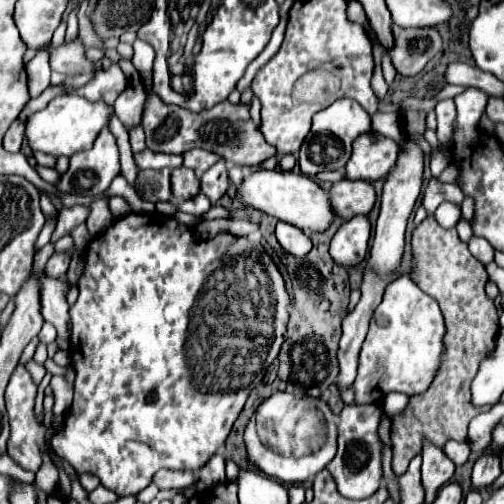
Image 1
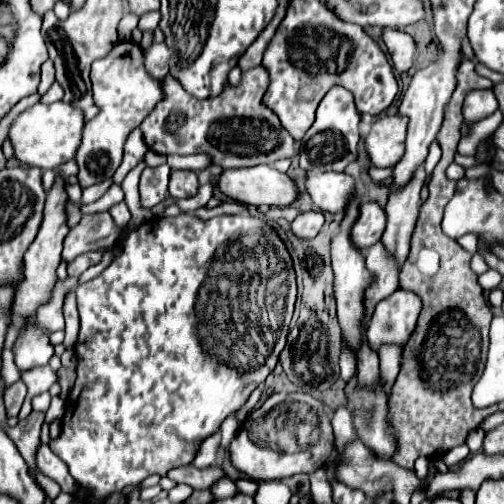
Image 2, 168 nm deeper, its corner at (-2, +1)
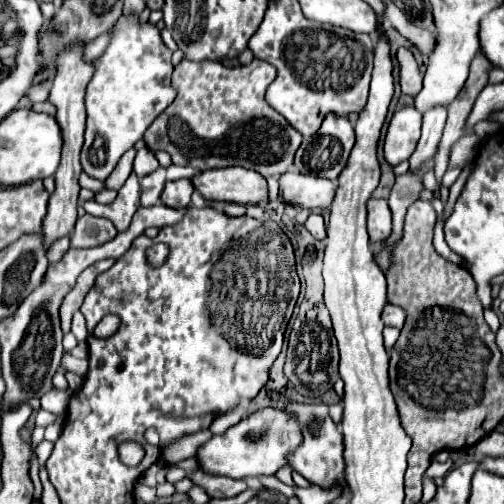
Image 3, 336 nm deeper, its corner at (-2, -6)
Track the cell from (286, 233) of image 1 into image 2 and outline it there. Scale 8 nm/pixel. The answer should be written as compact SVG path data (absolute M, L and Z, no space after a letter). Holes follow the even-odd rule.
M303 213L303 215L297 215L293 221L291 221L291 231L295 237L301 237L301 239L313 239L321 225L323 225L323 215L321 213Z

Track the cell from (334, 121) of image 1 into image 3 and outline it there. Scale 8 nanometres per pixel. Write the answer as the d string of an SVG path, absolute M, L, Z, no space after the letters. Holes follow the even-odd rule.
M327 116L317 134L299 146L295 168L301 174L335 180L347 164L353 144L353 124L345 116Z

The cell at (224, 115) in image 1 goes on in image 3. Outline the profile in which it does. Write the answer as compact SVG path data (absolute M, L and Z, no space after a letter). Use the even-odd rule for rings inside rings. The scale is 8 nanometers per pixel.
M253 58L251 64L227 68L221 62L193 62L181 60L173 70L173 84L177 90L175 104L163 112L147 128L145 142L151 152L165 150L171 154L173 164L177 166L193 166L197 170L211 170L211 168L227 168L227 166L243 166L257 170L261 176L279 176L287 172L293 164L293 156L301 144L301 134L291 128L291 124L265 102L265 90L275 78L275 68L265 60Z

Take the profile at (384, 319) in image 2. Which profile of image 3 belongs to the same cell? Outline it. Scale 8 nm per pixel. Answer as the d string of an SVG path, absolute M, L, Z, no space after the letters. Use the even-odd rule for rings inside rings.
M387 304L387 306L383 308L381 318L383 318L383 322L385 322L387 326L401 328L403 322L405 322L405 312L403 312L399 306L395 306L395 304Z

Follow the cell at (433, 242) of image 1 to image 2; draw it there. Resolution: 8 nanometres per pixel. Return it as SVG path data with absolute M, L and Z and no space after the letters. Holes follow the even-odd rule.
M463 61L459 67L457 89L445 107L445 119L437 135L443 157L429 181L429 199L419 209L417 227L411 237L411 253L399 273L401 287L419 293L423 299L423 317L419 317L419 329L415 331L415 337L411 337L411 345L403 349L401 371L391 389L387 413L387 421L391 421L389 425L397 437L397 449L391 459L407 469L413 469L415 459L421 455L439 457L449 449L465 443L467 433L479 427L487 415L497 411L497 407L475 409L471 403L471 389L479 379L487 357L489 323L493 313L483 295L483 289L479 287L477 275L471 269L473 255L441 231L443 209L453 199L457 187L455 181L445 177L445 169L449 163L453 163L453 151L461 139L459 127L463 123L463 99L471 89L493 87L493 83L485 77L479 77L473 67L475 65L471 61ZM429 257L437 261L431 269ZM429 381L443 381L443 387L431 387Z

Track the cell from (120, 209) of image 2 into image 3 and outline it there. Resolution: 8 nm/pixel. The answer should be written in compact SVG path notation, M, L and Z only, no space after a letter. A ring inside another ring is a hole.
M131 174L127 178L127 182L121 186L119 196L115 198L115 202L103 206L95 200L87 200L87 202L83 202L83 208L85 208L87 214L95 214L95 216L103 216L103 218L111 220L115 224L115 228L119 232L123 232L123 230L129 228L133 214L141 206L139 204L139 194L141 194L139 178L135 174Z

